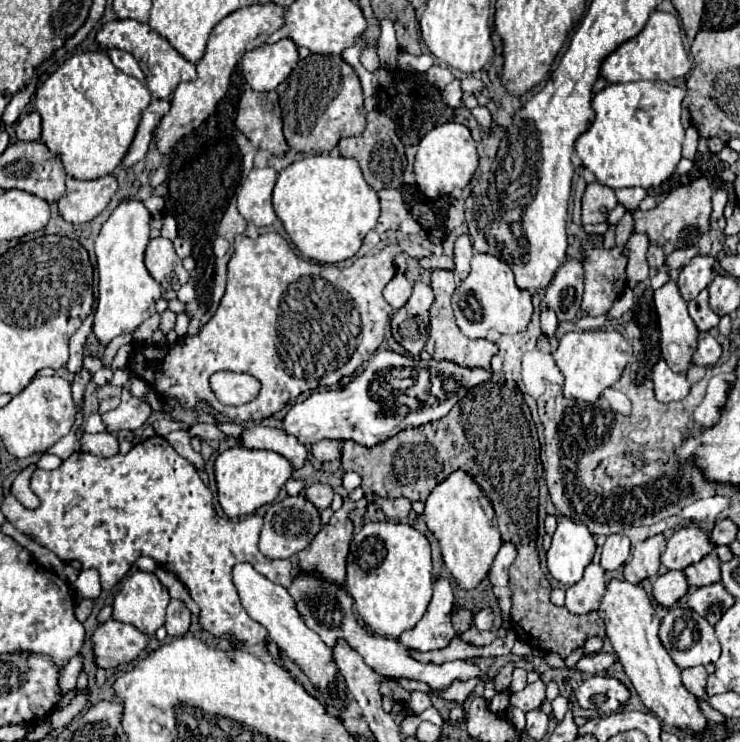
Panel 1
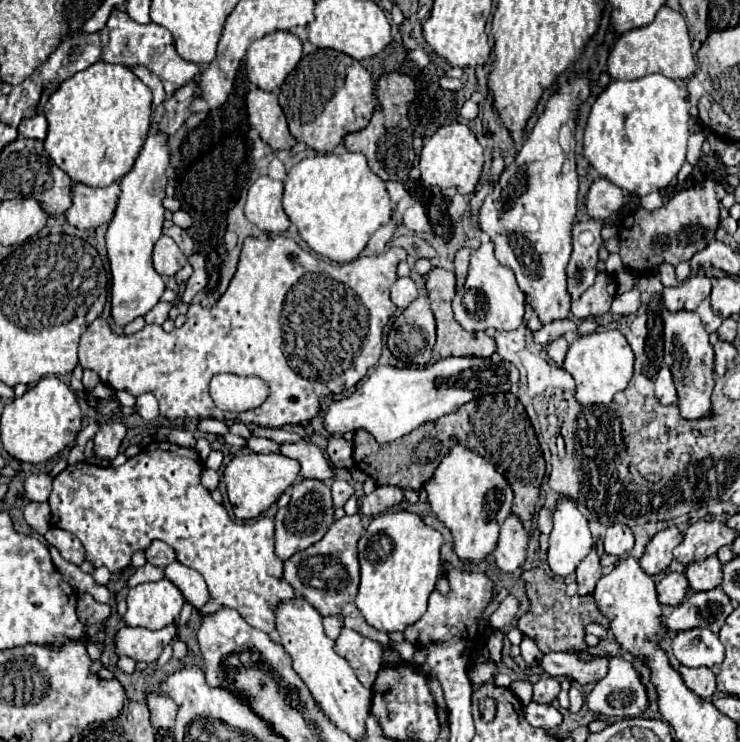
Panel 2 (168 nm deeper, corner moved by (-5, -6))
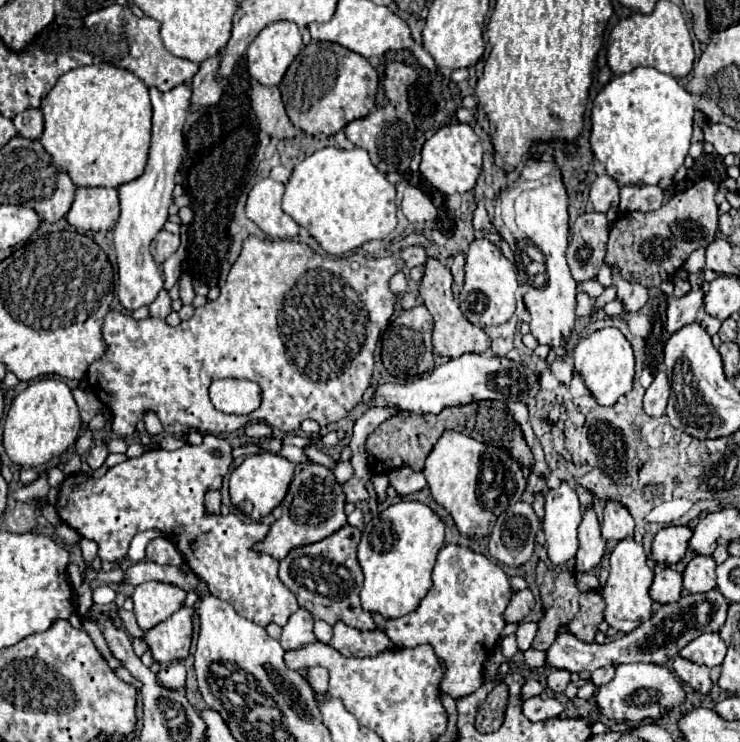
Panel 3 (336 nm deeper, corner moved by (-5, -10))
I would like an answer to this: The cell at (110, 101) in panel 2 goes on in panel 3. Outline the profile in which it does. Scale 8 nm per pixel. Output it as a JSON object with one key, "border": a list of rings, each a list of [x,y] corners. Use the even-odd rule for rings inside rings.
{"border":[[[110,63],[78,67],[64,73],[54,89],[42,99],[44,133],[40,143],[52,155],[54,163],[62,167],[76,187],[120,187],[142,175],[150,147],[152,105],[148,87],[140,77],[128,69]]]}

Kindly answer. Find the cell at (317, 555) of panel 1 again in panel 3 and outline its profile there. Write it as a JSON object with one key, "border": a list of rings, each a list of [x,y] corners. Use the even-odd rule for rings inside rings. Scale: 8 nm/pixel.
{"border":[[[344,525],[342,529],[318,543],[296,547],[296,551],[290,551],[288,557],[280,561],[280,581],[296,595],[298,605],[314,615],[314,619],[322,619],[330,625],[342,621],[348,627],[366,631],[376,629],[376,625],[372,621],[372,615],[360,607],[358,599],[364,581],[362,569],[356,559],[356,547],[360,543],[360,537],[360,529]],[[310,587],[316,587],[316,591],[310,591]]]}

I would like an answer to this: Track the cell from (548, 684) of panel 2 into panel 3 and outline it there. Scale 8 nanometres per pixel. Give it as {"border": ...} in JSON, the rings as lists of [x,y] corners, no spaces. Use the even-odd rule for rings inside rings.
{"border":[[[552,671],[548,675],[548,689],[554,695],[560,695],[566,689],[568,683],[570,683],[570,673],[568,671]]]}

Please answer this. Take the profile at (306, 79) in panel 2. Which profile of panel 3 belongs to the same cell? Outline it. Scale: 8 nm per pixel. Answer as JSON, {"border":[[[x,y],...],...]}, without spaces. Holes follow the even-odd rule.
{"border":[[[310,43],[304,47],[304,51],[294,59],[294,63],[288,67],[282,83],[278,85],[282,93],[282,101],[286,107],[286,113],[296,129],[302,129],[306,135],[326,135],[332,137],[338,131],[342,131],[350,121],[360,119],[358,107],[362,101],[362,117],[375,110],[375,97],[379,88],[379,77],[376,69],[362,57],[356,55],[336,43]]]}

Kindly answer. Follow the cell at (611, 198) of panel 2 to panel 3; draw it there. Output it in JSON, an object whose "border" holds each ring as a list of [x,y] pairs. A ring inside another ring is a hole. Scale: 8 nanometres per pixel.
{"border":[[[600,175],[594,179],[592,187],[590,187],[590,203],[594,211],[606,213],[612,207],[618,207],[620,197],[618,197],[620,187],[616,185],[616,181],[608,175]]]}

